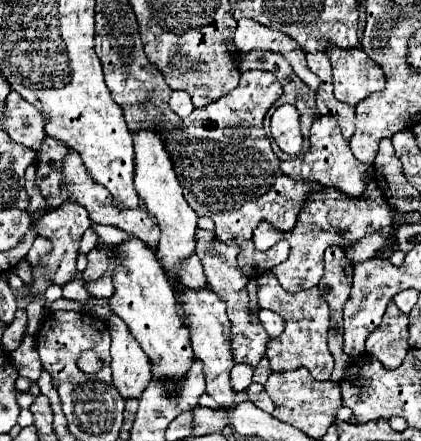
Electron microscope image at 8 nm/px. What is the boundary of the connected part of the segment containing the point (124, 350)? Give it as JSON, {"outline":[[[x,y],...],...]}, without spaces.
{"outline":[[[111,316],[109,322],[111,332],[111,370],[113,370],[113,382],[119,394],[129,398],[139,398],[147,384],[151,382],[151,366],[135,338],[131,338],[131,332],[127,330],[125,322],[119,320],[119,316]]]}

